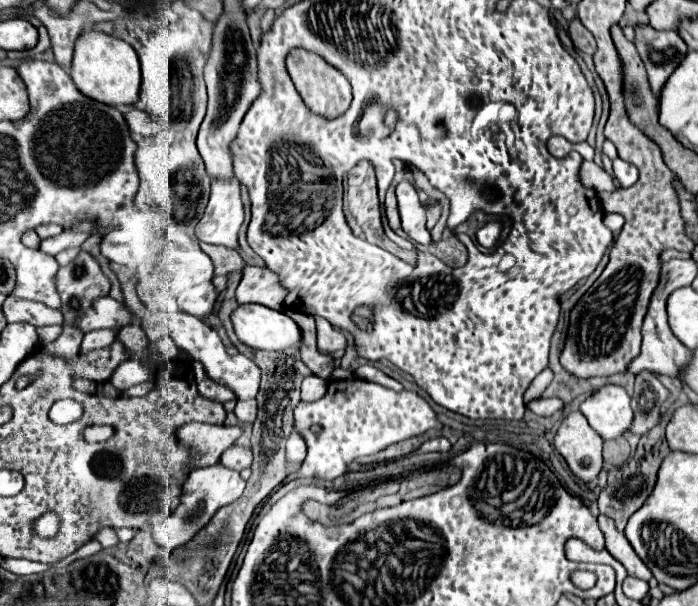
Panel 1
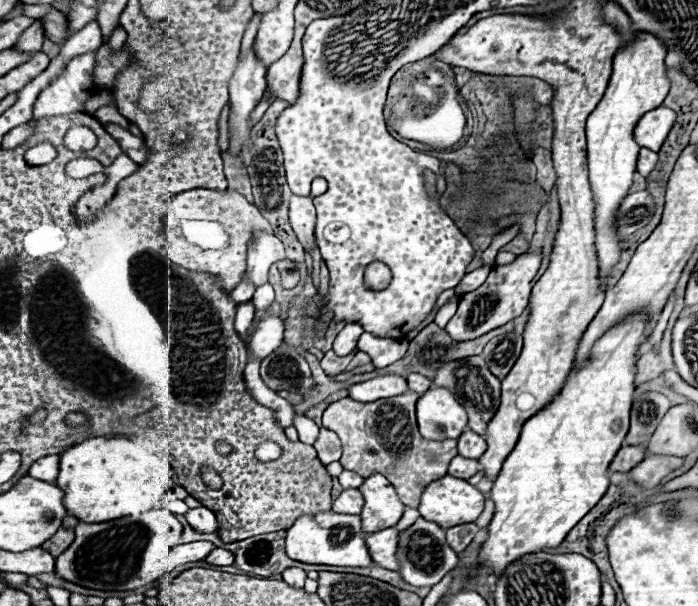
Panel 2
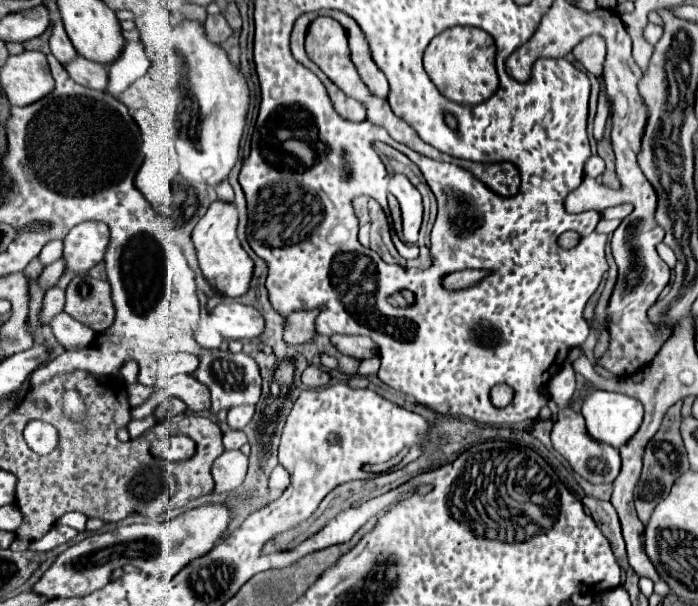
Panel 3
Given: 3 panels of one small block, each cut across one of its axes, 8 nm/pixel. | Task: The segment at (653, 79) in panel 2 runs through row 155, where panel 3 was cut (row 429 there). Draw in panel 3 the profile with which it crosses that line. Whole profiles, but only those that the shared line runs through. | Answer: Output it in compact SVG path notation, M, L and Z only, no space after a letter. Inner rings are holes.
M594 390L582 406L588 434L614 448L624 446L642 424L642 404L630 396Z

